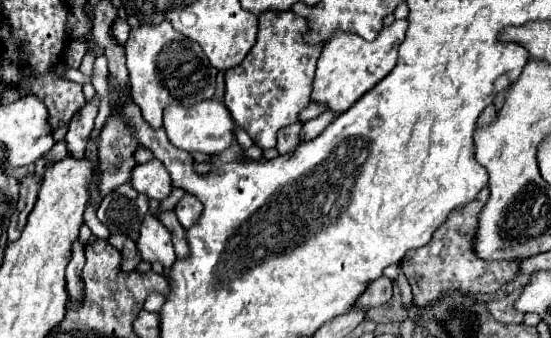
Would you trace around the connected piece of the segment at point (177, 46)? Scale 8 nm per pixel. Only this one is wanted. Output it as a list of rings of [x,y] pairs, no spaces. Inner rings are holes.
[[[170,22],[130,30],[130,38],[124,48],[130,72],[130,96],[142,110],[142,118],[152,128],[162,128],[162,114],[170,104],[192,106],[214,98],[218,70],[208,62],[202,48],[190,38],[178,34]]]

